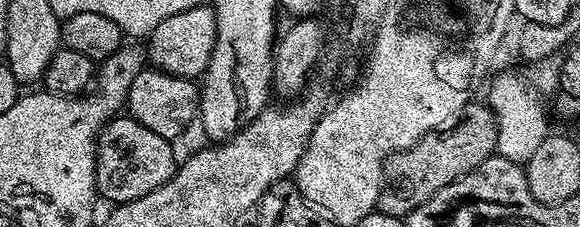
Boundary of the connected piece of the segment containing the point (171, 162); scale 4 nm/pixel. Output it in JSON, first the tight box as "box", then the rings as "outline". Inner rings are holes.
{"box":[95,117,177,205],"outline":[[[116,117],[104,126],[97,136],[95,152],[95,186],[111,205],[137,201],[145,193],[153,193],[165,181],[175,176],[177,158],[172,140],[157,137],[153,129],[145,129],[130,117]],[[124,118],[124,119],[123,119]]]}

